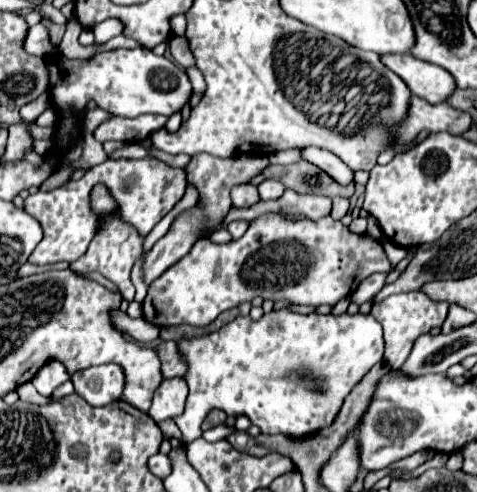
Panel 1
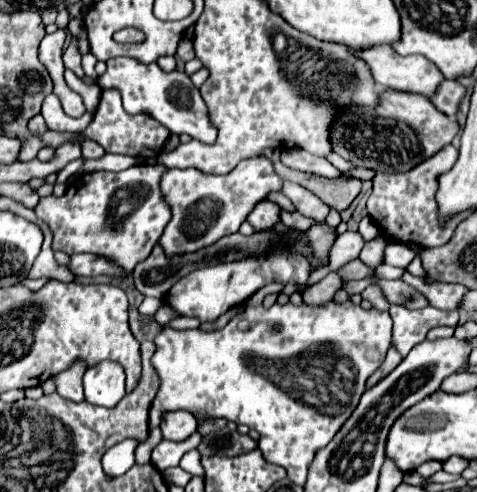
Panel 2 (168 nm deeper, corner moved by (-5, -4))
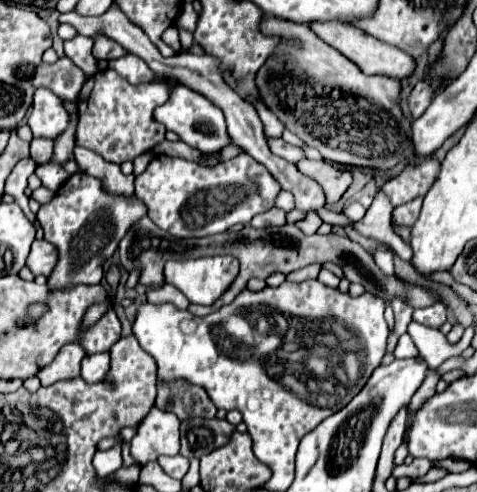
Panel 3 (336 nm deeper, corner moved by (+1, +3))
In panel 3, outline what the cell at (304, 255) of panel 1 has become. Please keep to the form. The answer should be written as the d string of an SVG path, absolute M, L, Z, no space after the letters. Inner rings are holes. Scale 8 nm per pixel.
M230 255L196 261L168 261L166 283L180 289L190 303L212 305L238 275L238 259Z

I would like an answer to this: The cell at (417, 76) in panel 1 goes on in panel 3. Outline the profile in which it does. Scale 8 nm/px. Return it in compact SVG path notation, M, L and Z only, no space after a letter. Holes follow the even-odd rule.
M316 21L310 27L314 27L314 33L318 33L318 37L322 37L322 41L330 43L342 55L350 57L360 67L360 71L366 75L384 75L384 77L394 77L394 79L402 81L402 79L408 79L416 69L416 61L412 55L408 55L392 45L386 45L384 41L378 41L376 37L364 33L362 29L358 29L354 25L342 25L340 21L326 21L326 23Z

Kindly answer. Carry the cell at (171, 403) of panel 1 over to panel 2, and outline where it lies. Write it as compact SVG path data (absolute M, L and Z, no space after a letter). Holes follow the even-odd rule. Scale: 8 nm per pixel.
M174 410L174 412L164 414L160 430L162 430L164 440L182 442L182 440L190 438L196 432L196 418L190 412Z

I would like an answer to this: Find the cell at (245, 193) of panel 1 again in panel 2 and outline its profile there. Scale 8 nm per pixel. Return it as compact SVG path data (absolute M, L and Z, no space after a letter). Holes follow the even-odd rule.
M264 200L252 210L248 222L254 226L254 230L270 230L280 222L280 206L270 200Z

